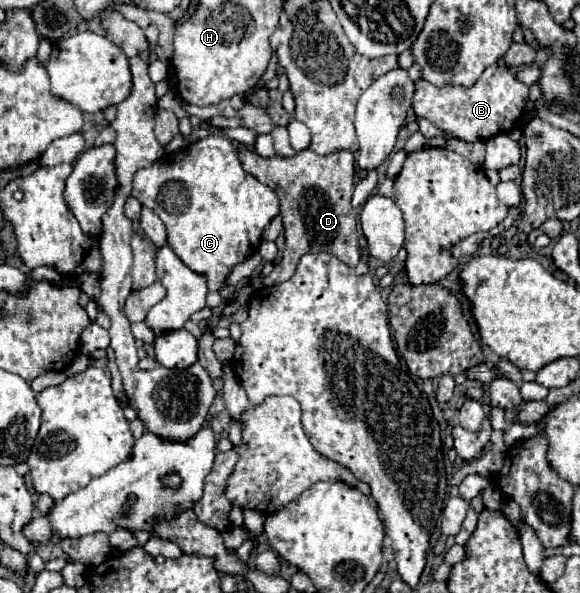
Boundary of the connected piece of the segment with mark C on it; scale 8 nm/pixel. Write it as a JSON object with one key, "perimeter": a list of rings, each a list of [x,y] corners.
{"perimeter":[[[223,135],[199,139],[177,153],[163,155],[151,167],[139,169],[133,179],[131,195],[161,217],[167,227],[169,247],[189,269],[207,277],[209,291],[219,291],[231,269],[257,251],[265,225],[279,215],[279,199],[275,191],[243,169],[239,161],[239,145]]]}

